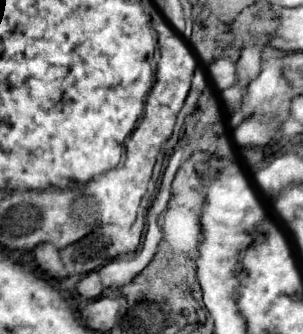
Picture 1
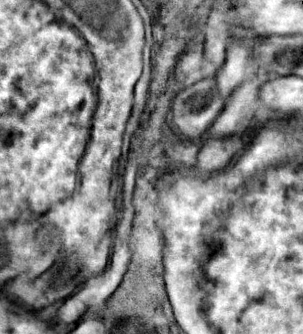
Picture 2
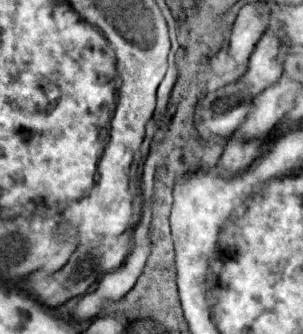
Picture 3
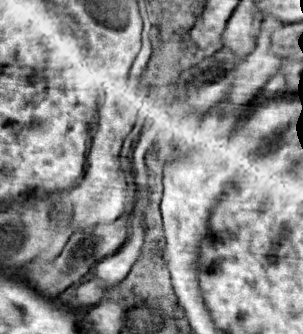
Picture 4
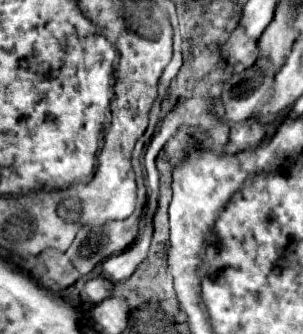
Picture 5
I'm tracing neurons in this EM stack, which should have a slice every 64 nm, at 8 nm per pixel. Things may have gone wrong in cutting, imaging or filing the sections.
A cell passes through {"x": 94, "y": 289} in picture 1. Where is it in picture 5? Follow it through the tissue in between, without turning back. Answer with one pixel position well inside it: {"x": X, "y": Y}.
{"x": 100, "y": 288}

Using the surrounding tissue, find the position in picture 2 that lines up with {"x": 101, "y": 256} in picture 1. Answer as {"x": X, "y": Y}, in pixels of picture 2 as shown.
{"x": 71, "y": 284}

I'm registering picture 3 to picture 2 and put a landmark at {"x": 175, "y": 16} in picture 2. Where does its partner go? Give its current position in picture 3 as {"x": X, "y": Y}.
{"x": 200, "y": 21}

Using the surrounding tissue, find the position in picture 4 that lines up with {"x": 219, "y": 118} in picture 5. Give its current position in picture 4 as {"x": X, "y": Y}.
{"x": 192, "y": 103}

